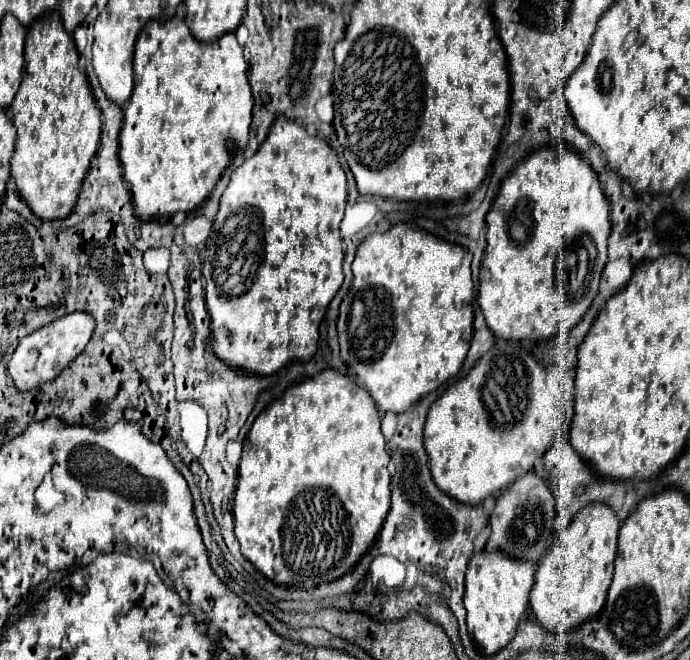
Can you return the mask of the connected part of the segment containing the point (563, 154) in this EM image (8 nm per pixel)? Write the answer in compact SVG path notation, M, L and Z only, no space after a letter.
M549 146L539 148L535 152L531 152L531 156L527 156L525 160L521 160L517 164L517 168L501 182L499 194L487 214L487 248L485 248L485 258L481 264L481 274L479 274L479 308L487 320L487 326L493 330L495 336L499 338L511 338L511 340L543 340L543 338L551 338L555 334L563 334L569 332L579 320L581 316L589 310L589 304L593 302L595 294L597 294L597 286L599 286L599 278L607 260L607 240L611 234L611 222L609 222L609 202L603 194L599 176L593 172L589 160L581 154L577 154L571 149L557 150L557 147L549 148Z

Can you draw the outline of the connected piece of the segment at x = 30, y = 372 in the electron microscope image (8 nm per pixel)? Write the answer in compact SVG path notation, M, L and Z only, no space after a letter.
M77 310L77 312L65 314L63 318L39 328L37 332L33 332L29 336L25 336L19 342L15 354L9 362L9 368L7 368L7 372L13 378L17 390L25 392L25 390L37 388L37 386L53 380L73 358L77 358L85 350L85 346L91 340L93 332L95 332L93 314Z

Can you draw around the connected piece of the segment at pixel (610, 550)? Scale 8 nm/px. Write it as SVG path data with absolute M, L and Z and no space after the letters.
M587 504L573 516L559 540L537 562L535 584L531 590L531 610L543 628L563 634L581 620L589 620L589 616L599 614L613 580L619 526L621 522L615 510L605 504Z

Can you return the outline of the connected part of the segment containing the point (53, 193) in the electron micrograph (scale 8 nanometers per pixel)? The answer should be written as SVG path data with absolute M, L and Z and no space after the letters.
M53 10L47 14L49 14L47 20L39 16L27 28L25 76L11 104L11 118L17 128L15 154L11 158L11 176L15 178L17 190L21 198L29 204L29 208L43 220L53 220L53 218L65 218L71 212L73 204L77 202L81 180L85 178L91 158L95 156L99 148L101 110L97 108L97 102L87 84L87 78L79 68L79 52L75 48L71 34L65 32L59 12Z

